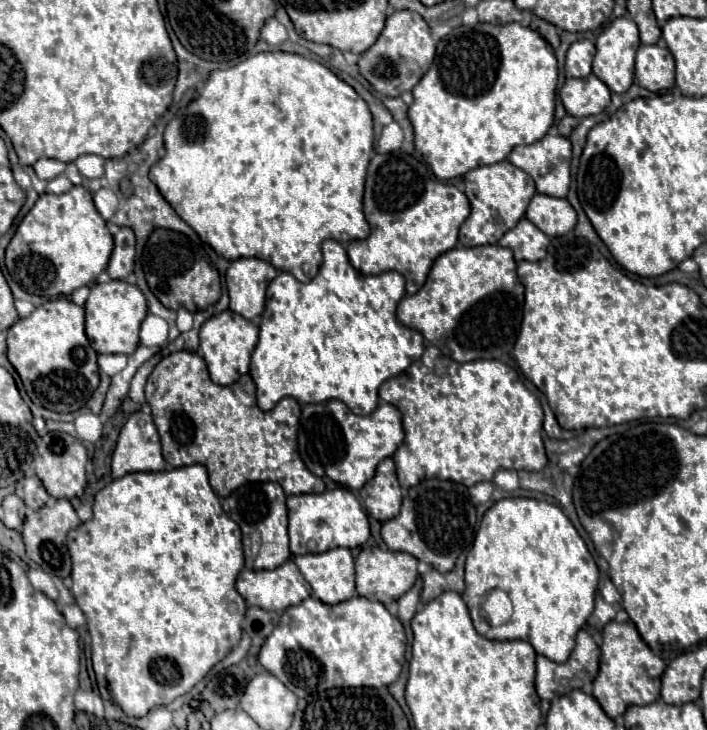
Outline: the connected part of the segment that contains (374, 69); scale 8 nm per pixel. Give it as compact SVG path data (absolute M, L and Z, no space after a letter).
M395 11L387 17L385 29L379 39L359 55L359 73L369 81L369 85L383 97L399 97L405 91L411 91L419 79L425 75L435 57L435 41L431 39L429 25L419 13L413 11Z

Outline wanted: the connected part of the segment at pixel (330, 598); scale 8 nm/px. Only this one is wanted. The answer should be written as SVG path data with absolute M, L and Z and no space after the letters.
M335 547L325 553L305 553L293 557L301 575L313 589L313 597L335 605L355 595L353 555L345 547Z

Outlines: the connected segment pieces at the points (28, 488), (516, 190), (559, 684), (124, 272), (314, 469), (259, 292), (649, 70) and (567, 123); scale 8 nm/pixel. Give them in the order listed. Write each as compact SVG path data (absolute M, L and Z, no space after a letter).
M31 475L31 477L25 477L23 481L23 493L21 493L21 499L25 501L27 507L31 509L39 509L41 505L45 505L49 501L49 495L43 487L43 483L39 481L37 475Z
M501 161L495 165L471 169L465 175L465 195L469 197L471 203L471 215L459 229L459 243L465 247L489 245L497 243L499 237L503 237L503 233L513 229L517 221L523 217L531 197L535 195L535 183L519 167L511 165L509 161Z
M587 631L577 633L577 645L565 663L555 663L545 655L537 655L535 689L541 699L555 699L573 689L591 683L599 669L599 647Z
M123 227L113 239L115 239L115 247L107 265L107 273L111 279L125 279L133 271L135 235L131 229Z
M325 401L317 405L305 405L299 421L299 453L307 469L317 477L329 477L331 481L359 489L371 477L375 467L385 457L391 457L403 441L401 413L395 405L381 403L371 415L355 415L343 405L343 401Z
M241 257L231 261L225 281L229 291L229 309L243 315L245 319L255 319L265 309L265 291L269 281L279 271L263 261L253 257Z
M641 45L635 57L635 81L653 91L667 91L675 85L675 63L667 47Z
M565 115L565 117L559 121L559 125L557 125L559 135L569 137L569 135L571 135L571 131L573 131L577 125L579 125L579 119L577 119L577 117L573 117L573 115Z

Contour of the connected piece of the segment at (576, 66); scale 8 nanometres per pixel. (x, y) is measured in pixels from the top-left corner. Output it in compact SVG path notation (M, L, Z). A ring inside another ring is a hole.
M587 39L575 41L565 59L565 73L567 77L587 77L591 73L591 61L595 55L595 45Z

